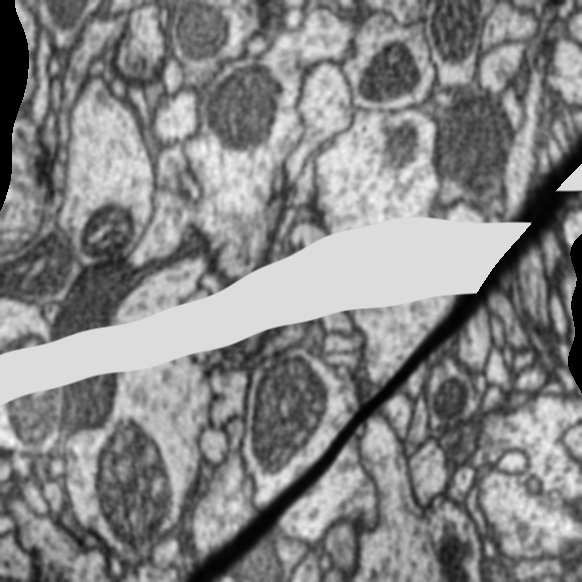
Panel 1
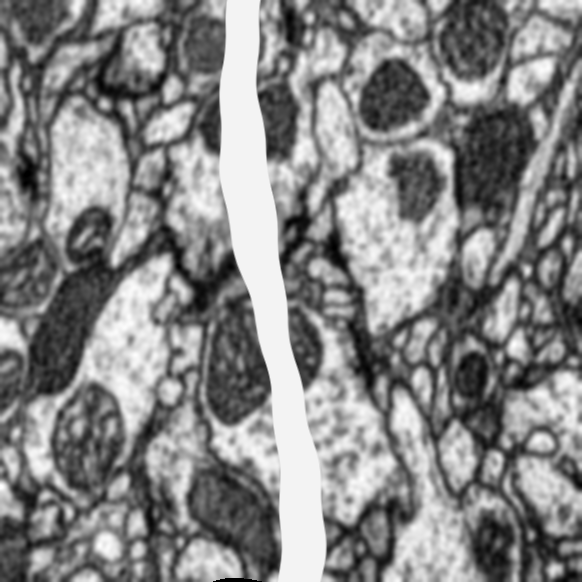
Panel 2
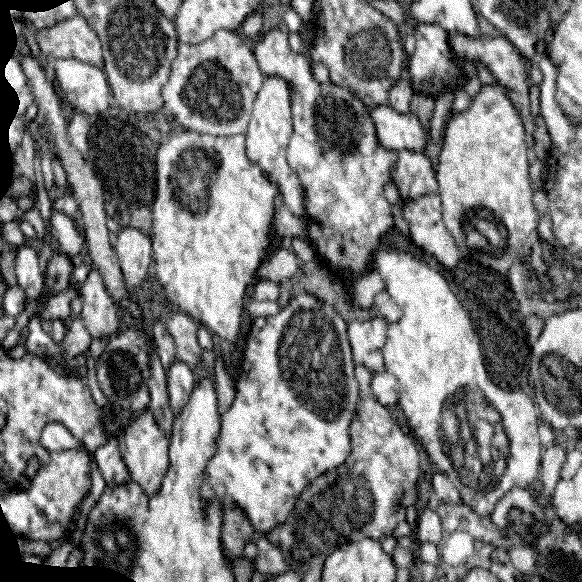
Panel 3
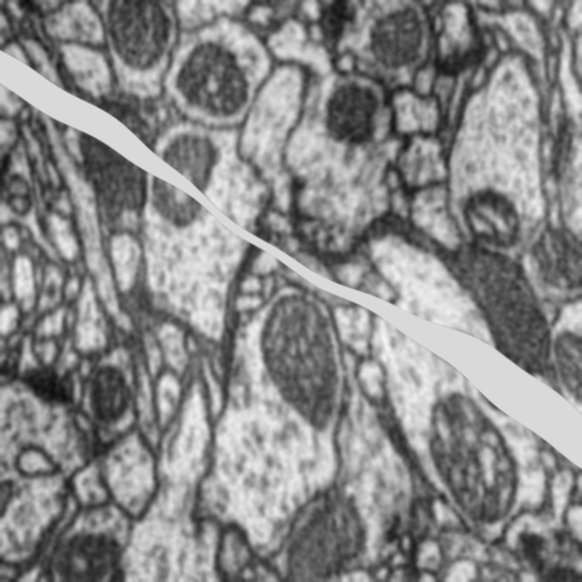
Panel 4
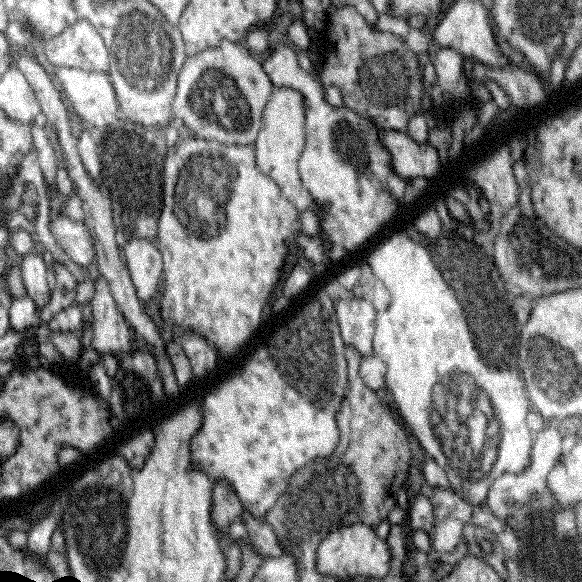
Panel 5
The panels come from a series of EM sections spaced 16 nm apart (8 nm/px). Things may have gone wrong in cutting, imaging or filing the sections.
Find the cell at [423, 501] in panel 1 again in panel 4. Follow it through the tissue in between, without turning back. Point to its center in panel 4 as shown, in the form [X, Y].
[129, 466]

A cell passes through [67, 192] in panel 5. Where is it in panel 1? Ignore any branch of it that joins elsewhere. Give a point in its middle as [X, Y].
[544, 165]

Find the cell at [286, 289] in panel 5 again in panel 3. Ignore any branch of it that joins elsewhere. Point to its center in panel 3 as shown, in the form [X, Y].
[281, 265]

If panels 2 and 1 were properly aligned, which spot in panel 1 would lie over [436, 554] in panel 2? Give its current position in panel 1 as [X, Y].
[400, 561]

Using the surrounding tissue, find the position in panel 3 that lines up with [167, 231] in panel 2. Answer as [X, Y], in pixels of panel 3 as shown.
[388, 235]

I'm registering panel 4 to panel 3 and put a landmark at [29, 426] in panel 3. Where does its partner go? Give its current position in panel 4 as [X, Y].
[7, 451]

